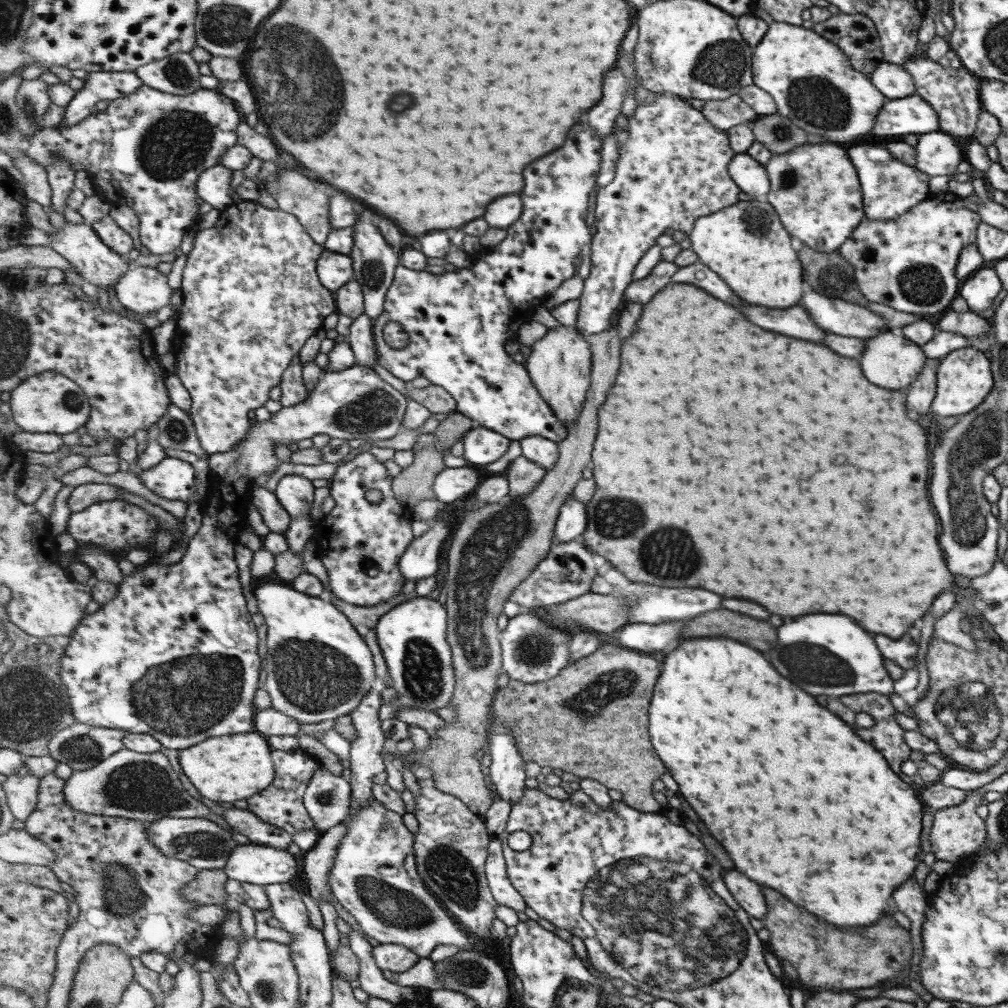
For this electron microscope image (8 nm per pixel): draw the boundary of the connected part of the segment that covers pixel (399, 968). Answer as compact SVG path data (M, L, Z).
M383 943L373 949L373 958L382 970L392 970L396 973L411 970L422 959L406 946Z

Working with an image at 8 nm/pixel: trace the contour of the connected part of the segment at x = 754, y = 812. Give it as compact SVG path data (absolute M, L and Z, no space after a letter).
M693 638L679 642L679 646L665 660L665 670L661 674L661 682L657 682L649 716L653 746L657 746L657 754L661 754L661 760L669 768L671 776L683 784L681 792L689 800L691 808L705 820L711 834L733 856L737 870L741 870L747 878L753 878L757 884L781 890L789 902L835 926L869 926L883 912L887 912L887 898L903 880L913 874L919 862L921 804L917 802L915 792L889 770L883 756L859 740L845 722L841 722L825 708L815 706L815 700L809 694L801 692L793 682L785 680L757 650L731 638Z

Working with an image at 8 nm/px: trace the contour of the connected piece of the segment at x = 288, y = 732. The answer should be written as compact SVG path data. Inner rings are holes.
M274 707L257 712L257 732L264 736L298 736L302 733L301 723Z

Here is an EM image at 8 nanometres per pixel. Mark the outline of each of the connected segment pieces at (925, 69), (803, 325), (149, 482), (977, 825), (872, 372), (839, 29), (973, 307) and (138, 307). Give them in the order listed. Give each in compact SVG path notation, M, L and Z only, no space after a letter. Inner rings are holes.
M909 59L902 62L902 67L911 75L919 95L937 113L938 128L942 133L956 135L957 138L971 139L974 133L980 105L980 79L975 78L965 67L943 67L929 59Z
M745 304L743 312L745 318L749 318L749 322L761 326L763 330L777 330L779 334L793 336L799 340L821 342L825 334L801 306L793 306L789 310L769 310L763 306Z
M168 457L159 466L141 471L139 476L144 486L167 500L186 503L195 492L196 468L179 458Z
M969 792L963 802L936 810L933 814L929 844L936 860L959 861L973 854L983 844L986 838L985 820L976 813L980 800L979 795Z
M883 332L871 340L867 340L863 354L859 356L859 366L863 370L863 376L881 388L887 390L899 390L899 388L907 388L913 378L917 378L926 356L917 344L913 344L904 336L893 336L891 332Z
M840 12L815 23L811 30L837 44L845 52L853 70L866 76L884 61L878 34L868 16Z
M984 267L975 271L958 287L957 295L967 303L969 311L988 316L1002 295L1001 281L993 269Z
M131 266L130 269L121 277L115 288L118 301L124 309L133 311L139 316L146 316L151 312L157 312L161 308L172 302L174 290L169 284L168 274L161 272L157 266Z

